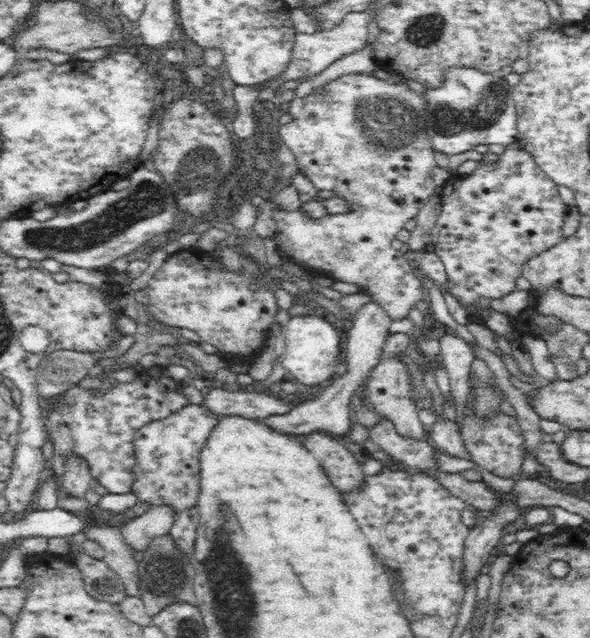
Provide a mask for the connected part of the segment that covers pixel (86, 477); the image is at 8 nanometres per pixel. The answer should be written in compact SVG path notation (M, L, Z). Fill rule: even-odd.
M66 456L61 487L76 498L84 498L84 493L95 483L88 462L82 456Z

